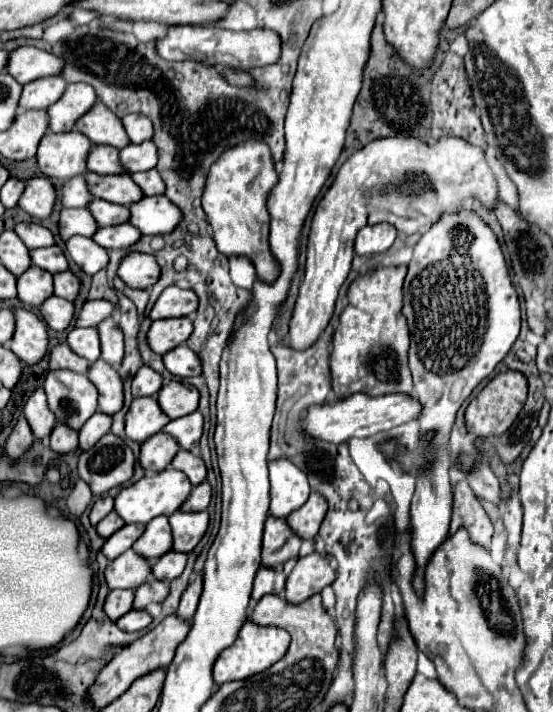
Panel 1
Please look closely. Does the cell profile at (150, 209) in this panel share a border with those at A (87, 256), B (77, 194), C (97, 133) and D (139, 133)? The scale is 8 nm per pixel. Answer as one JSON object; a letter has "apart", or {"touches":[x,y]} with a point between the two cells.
{"A":"apart","B":"apart","C":"apart","D":"apart"}

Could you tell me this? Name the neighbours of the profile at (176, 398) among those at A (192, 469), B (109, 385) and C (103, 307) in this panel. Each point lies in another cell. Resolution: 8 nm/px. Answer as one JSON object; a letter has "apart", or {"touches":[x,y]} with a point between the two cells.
{"A":"apart","B":"apart","C":"apart"}

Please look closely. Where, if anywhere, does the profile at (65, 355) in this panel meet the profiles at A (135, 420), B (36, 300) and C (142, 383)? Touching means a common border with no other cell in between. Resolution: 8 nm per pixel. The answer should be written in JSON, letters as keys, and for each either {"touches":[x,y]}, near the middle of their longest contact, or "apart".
{"A":"apart","B":"apart","C":"apart"}

